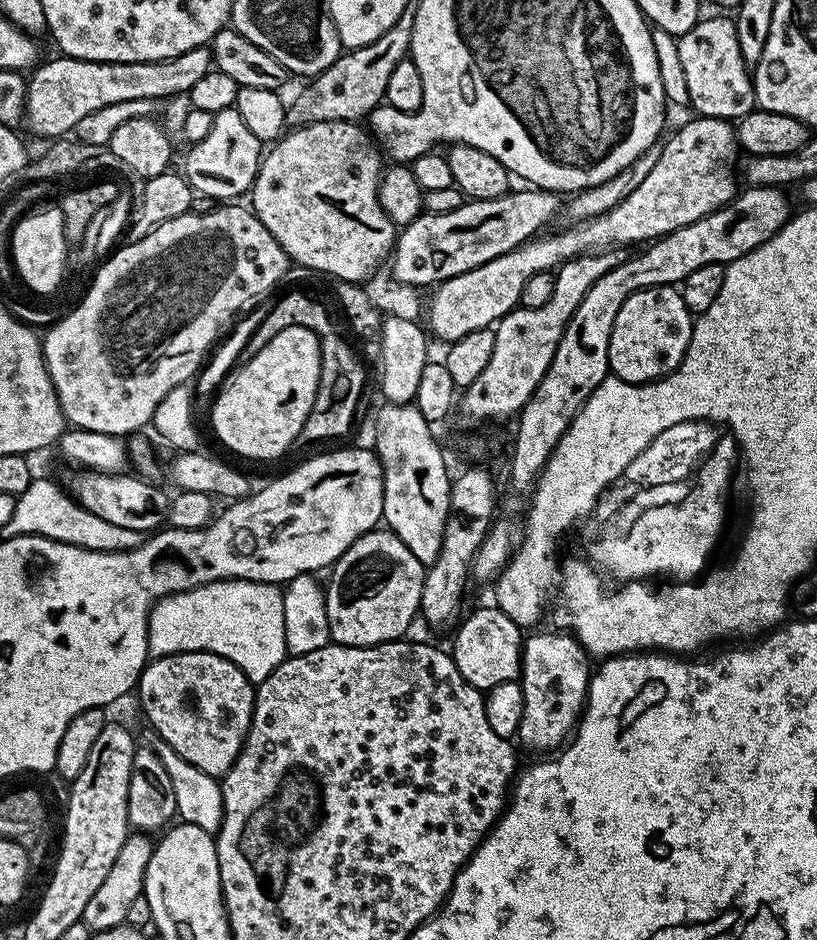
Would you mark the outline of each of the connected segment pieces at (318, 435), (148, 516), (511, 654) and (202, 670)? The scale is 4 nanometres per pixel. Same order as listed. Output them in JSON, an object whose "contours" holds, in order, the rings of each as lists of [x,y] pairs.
{"contours":[[[[336,332],[323,333],[320,336],[320,381],[318,394],[306,426],[298,434],[296,444],[316,444],[319,440],[336,440],[352,428],[356,420],[356,407],[360,404],[360,395],[364,392],[364,368],[356,357],[356,352]]],[[[92,469],[72,470],[64,481],[69,495],[81,508],[113,523],[114,526],[138,530],[144,534],[159,529],[168,518],[171,497],[162,489],[129,473],[98,472]]],[[[495,606],[480,608],[466,616],[459,621],[461,624],[456,632],[456,641],[450,647],[450,655],[456,663],[458,674],[462,674],[462,678],[470,686],[481,690],[489,690],[499,683],[515,681],[520,675],[520,625],[515,624],[505,612]]],[[[179,652],[173,656],[158,656],[149,659],[148,663],[145,664],[144,673],[140,675],[139,692],[140,708],[144,711],[145,718],[152,723],[153,730],[160,735],[159,739],[163,743],[170,745],[182,758],[186,758],[186,762],[198,766],[198,770],[202,770],[211,776],[220,778],[223,777],[224,773],[231,770],[232,763],[240,757],[240,752],[244,748],[244,740],[248,736],[248,731],[252,725],[254,702],[256,701],[256,689],[252,681],[246,678],[246,674],[242,674],[242,670],[237,664],[213,652]]]]}

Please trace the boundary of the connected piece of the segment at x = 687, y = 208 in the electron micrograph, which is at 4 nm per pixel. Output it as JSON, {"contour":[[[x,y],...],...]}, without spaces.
{"contour":[[[709,116],[691,119],[668,141],[663,141],[664,149],[662,144],[654,170],[650,170],[646,179],[634,186],[634,191],[626,194],[614,210],[604,216],[573,223],[568,226],[572,228],[564,228],[553,236],[533,238],[510,254],[502,254],[466,274],[458,274],[435,285],[433,292],[436,293],[428,304],[427,331],[435,339],[437,336],[443,342],[451,342],[474,330],[491,328],[519,305],[522,286],[526,286],[534,274],[552,272],[576,256],[599,254],[613,246],[624,246],[620,244],[640,246],[658,240],[682,226],[690,226],[690,222],[698,222],[698,218],[706,218],[706,214],[714,210],[725,208],[738,195],[736,180],[732,177],[736,144],[738,148],[737,129],[729,121]]]}

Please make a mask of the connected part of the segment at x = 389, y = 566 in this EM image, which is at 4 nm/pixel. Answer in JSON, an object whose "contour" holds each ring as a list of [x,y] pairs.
{"contour":[[[373,530],[358,538],[358,542],[347,548],[332,565],[332,577],[326,580],[324,601],[331,643],[345,644],[348,648],[369,648],[407,637],[408,627],[412,619],[417,619],[420,610],[425,571],[426,566],[410,554],[410,546],[406,546],[403,536],[387,530]]]}

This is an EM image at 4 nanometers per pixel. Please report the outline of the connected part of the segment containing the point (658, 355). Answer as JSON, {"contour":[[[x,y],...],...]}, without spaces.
{"contour":[[[659,284],[646,290],[638,290],[622,302],[622,310],[618,310],[618,318],[614,318],[614,326],[610,334],[610,350],[608,351],[608,367],[611,375],[625,380],[628,384],[648,384],[651,380],[660,380],[670,375],[682,362],[686,350],[690,346],[693,313],[688,311],[686,302],[680,296],[679,287],[671,284]]]}

